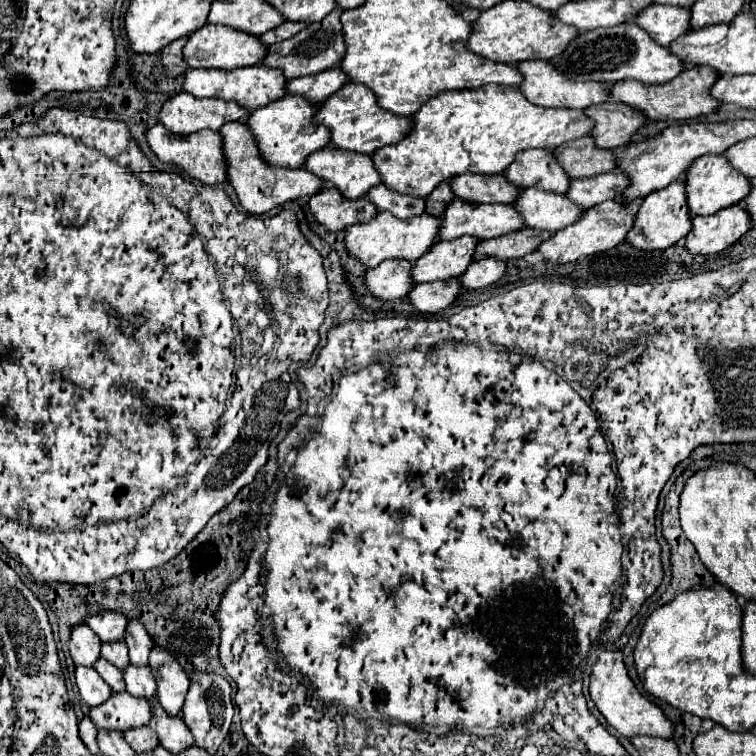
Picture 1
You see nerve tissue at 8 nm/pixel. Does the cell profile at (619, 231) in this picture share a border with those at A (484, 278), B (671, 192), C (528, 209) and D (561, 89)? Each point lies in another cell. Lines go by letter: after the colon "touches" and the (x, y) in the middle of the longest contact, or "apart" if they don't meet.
A: apart
B: touches (629, 229)
C: touches (569, 223)
D: apart

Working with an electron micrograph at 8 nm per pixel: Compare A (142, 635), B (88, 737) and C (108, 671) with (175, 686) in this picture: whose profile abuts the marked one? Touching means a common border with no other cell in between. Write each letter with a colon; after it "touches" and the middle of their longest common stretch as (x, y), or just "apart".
A: touches (149, 655)
B: apart
C: apart

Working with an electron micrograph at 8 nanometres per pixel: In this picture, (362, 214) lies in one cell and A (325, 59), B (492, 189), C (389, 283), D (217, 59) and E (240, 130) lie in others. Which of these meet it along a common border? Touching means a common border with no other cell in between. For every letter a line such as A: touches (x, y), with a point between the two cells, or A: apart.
A: apart
B: apart
C: apart
D: apart
E: touches (317, 191)

